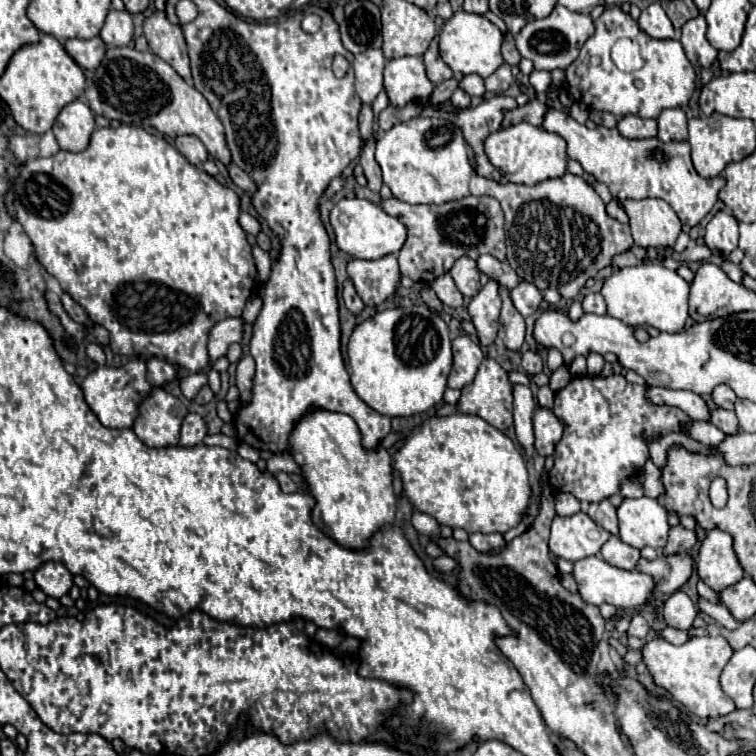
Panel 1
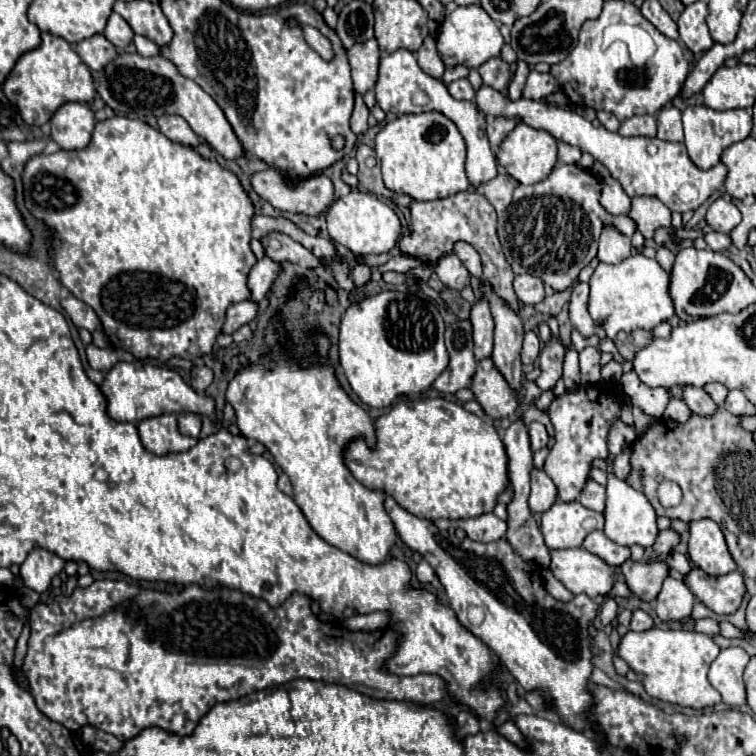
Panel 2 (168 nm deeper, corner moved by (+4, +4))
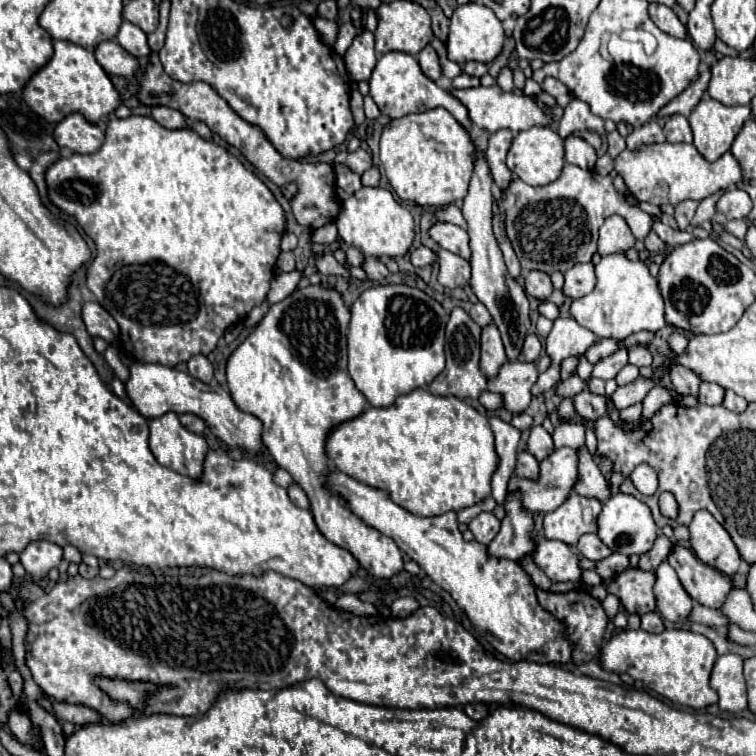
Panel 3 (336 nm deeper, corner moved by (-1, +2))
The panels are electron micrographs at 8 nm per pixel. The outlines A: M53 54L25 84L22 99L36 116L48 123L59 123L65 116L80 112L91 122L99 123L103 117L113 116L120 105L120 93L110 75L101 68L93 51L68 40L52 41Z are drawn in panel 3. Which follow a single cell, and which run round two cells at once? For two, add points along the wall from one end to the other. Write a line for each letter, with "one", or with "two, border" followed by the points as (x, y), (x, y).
A: one

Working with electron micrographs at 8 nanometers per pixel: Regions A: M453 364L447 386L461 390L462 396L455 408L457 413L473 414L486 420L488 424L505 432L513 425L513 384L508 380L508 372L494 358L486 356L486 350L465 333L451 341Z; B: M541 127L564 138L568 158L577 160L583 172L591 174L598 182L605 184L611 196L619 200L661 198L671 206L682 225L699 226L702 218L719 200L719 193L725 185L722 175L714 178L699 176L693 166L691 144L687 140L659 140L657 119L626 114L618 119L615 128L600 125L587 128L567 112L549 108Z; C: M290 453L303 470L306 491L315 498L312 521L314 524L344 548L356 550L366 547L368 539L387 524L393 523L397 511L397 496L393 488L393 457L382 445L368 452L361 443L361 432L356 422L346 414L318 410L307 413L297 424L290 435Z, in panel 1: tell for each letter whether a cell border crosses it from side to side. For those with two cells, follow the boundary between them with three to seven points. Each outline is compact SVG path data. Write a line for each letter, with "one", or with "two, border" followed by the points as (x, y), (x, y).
A: two, border (486, 356), (479, 364), (473, 379), (460, 389)
B: two, border (615, 128), (626, 137), (656, 137)
C: one

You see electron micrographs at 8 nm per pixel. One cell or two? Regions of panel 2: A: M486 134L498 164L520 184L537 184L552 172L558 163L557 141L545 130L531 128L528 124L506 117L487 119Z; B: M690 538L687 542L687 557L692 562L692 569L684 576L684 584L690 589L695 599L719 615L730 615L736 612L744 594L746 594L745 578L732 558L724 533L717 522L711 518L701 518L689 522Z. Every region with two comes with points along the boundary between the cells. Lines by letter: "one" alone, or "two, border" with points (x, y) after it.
A: two, border (519, 123), (501, 141), (496, 153)
B: two, border (693, 567), (697, 566), (712, 575), (720, 575), (737, 569)

